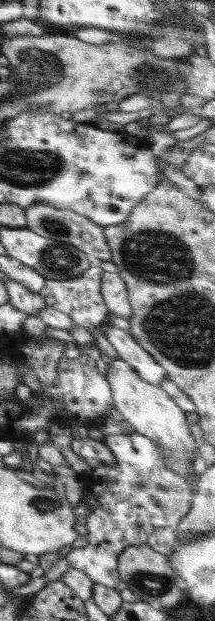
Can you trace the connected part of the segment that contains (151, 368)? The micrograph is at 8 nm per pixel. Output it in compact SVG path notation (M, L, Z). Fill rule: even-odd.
M108 323L98 327L118 352L118 357L130 364L148 383L160 386L167 378L167 371L126 331Z

